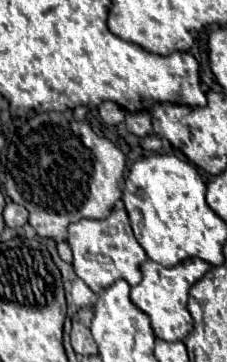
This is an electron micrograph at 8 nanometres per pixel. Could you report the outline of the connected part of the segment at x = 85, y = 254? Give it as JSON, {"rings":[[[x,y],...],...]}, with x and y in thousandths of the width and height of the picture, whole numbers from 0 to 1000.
{"rings":[[[502,575],[458,608],[352,608],[300,624],[300,674],[317,685],[326,751],[361,768],[414,812],[441,812],[502,773],[537,768],[573,790],[599,790],[626,768],[617,729],[652,718],[634,685],[599,669],[573,608],[546,575]]]}

